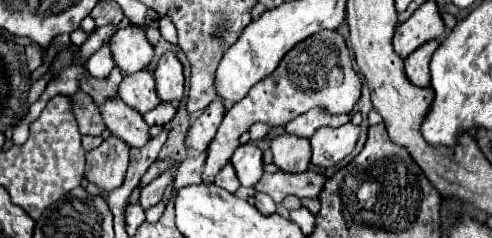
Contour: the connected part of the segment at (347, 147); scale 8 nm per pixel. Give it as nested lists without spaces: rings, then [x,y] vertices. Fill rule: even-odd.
[[[345,123],[343,127],[331,129],[321,127],[311,137],[311,163],[317,167],[333,167],[345,157],[351,155],[359,137],[359,127],[353,123]]]

